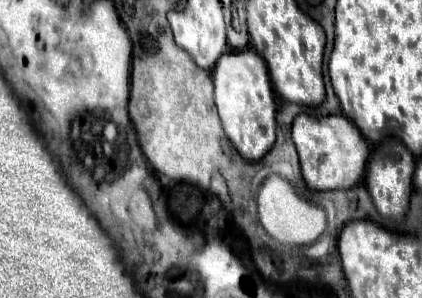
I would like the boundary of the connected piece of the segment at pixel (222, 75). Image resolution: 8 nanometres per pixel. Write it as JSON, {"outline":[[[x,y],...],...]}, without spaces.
{"outline":[[[252,48],[228,50],[214,66],[212,80],[216,86],[214,100],[226,136],[242,158],[250,162],[264,158],[276,140],[276,100],[264,58],[260,58]]]}

